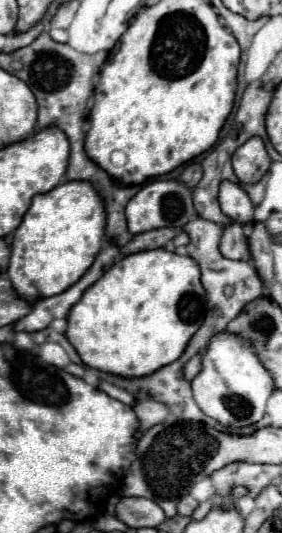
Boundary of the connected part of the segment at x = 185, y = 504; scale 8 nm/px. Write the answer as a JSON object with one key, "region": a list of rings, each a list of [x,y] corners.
{"region":[[[190,494],[182,496],[180,502],[178,502],[178,516],[190,516],[196,506],[198,506],[198,502]]]}

